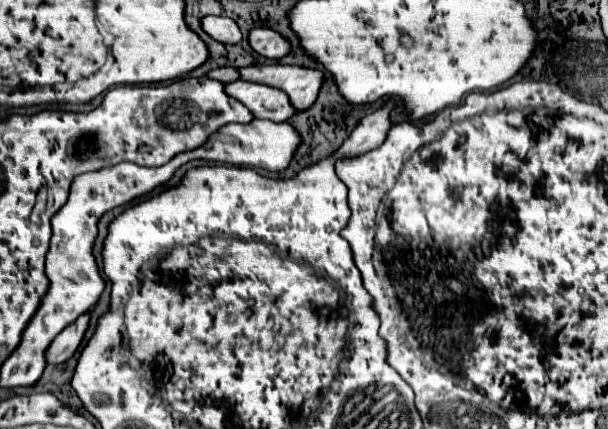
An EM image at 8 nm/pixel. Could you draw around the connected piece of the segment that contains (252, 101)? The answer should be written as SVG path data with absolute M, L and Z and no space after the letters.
M237 80L225 86L225 92L239 102L243 102L255 118L265 118L273 122L289 120L297 110L289 102L289 96L277 88L269 88L265 84L253 84L245 80Z

